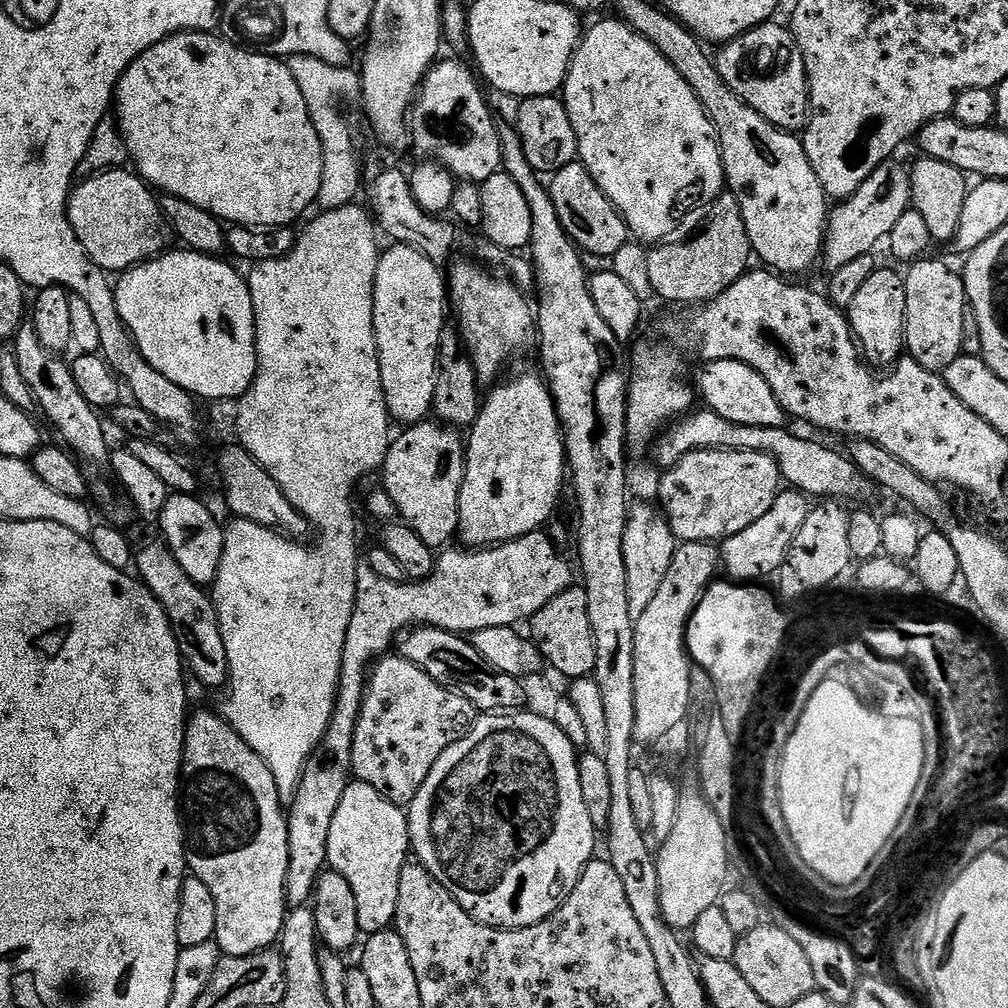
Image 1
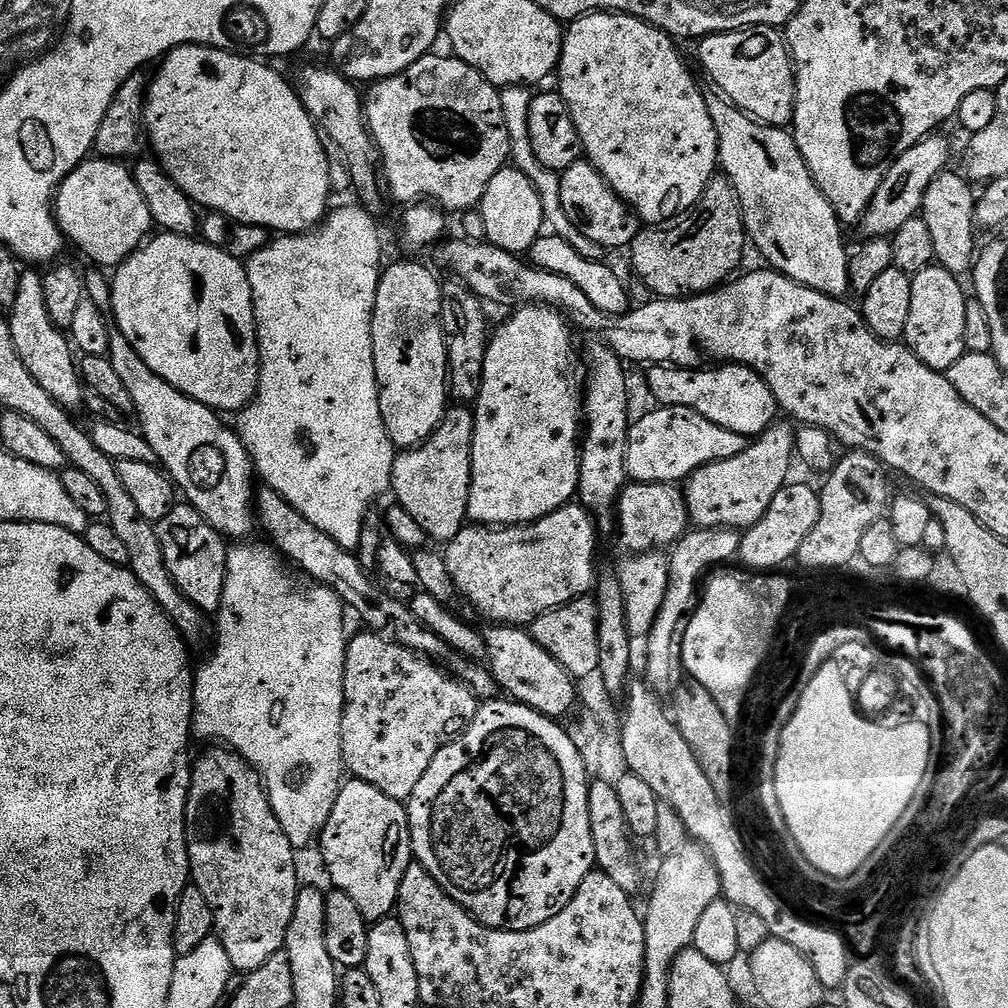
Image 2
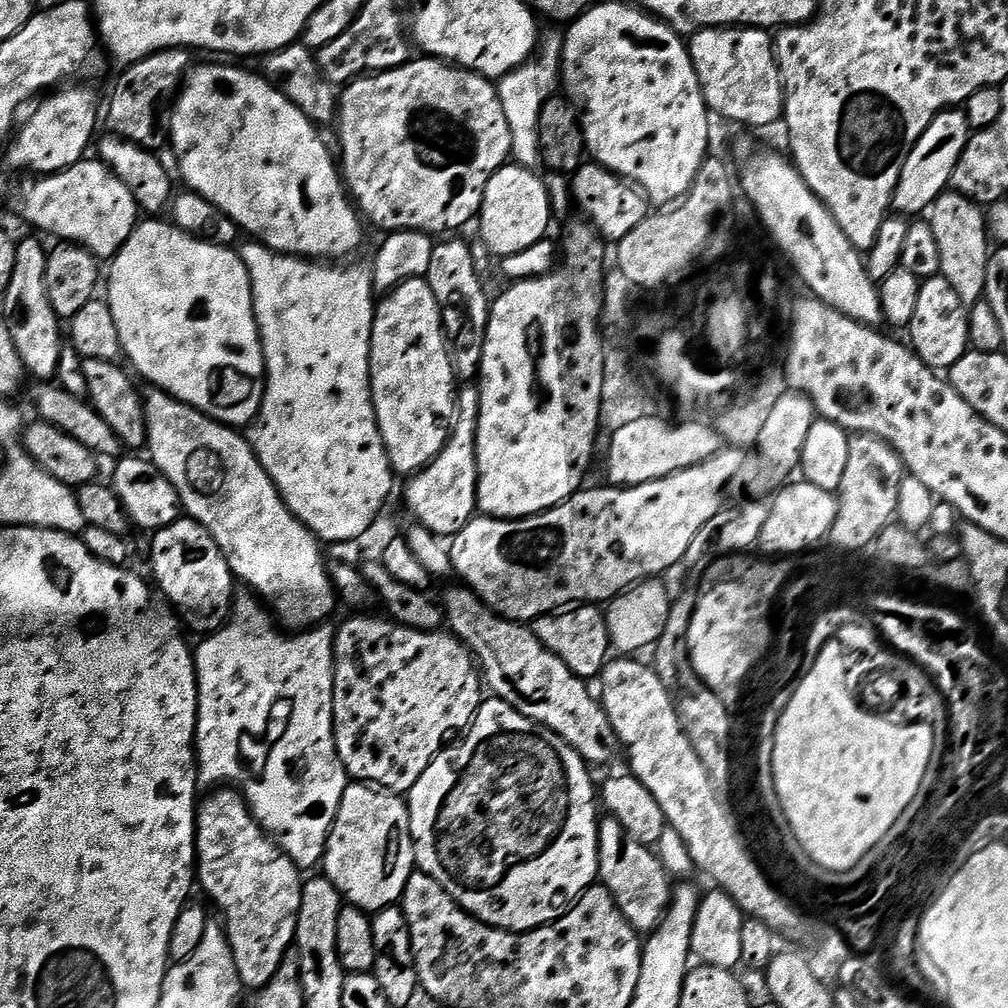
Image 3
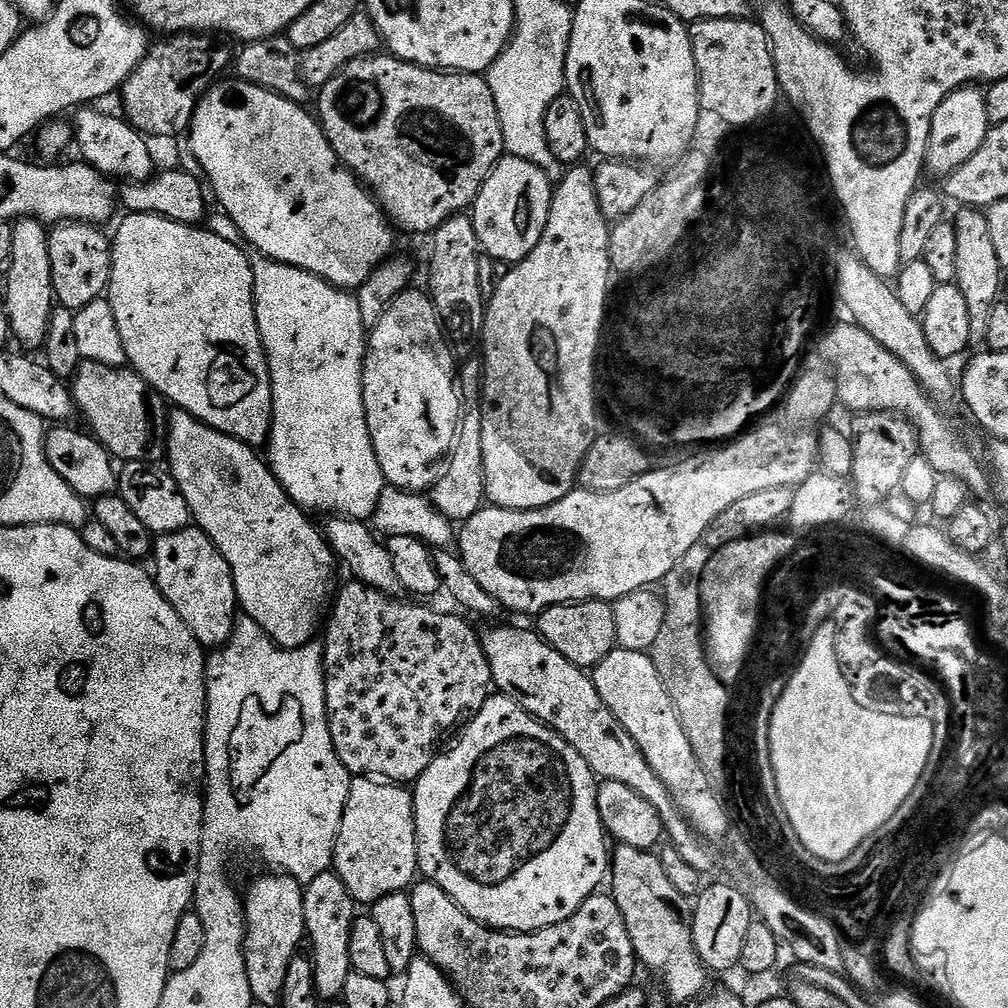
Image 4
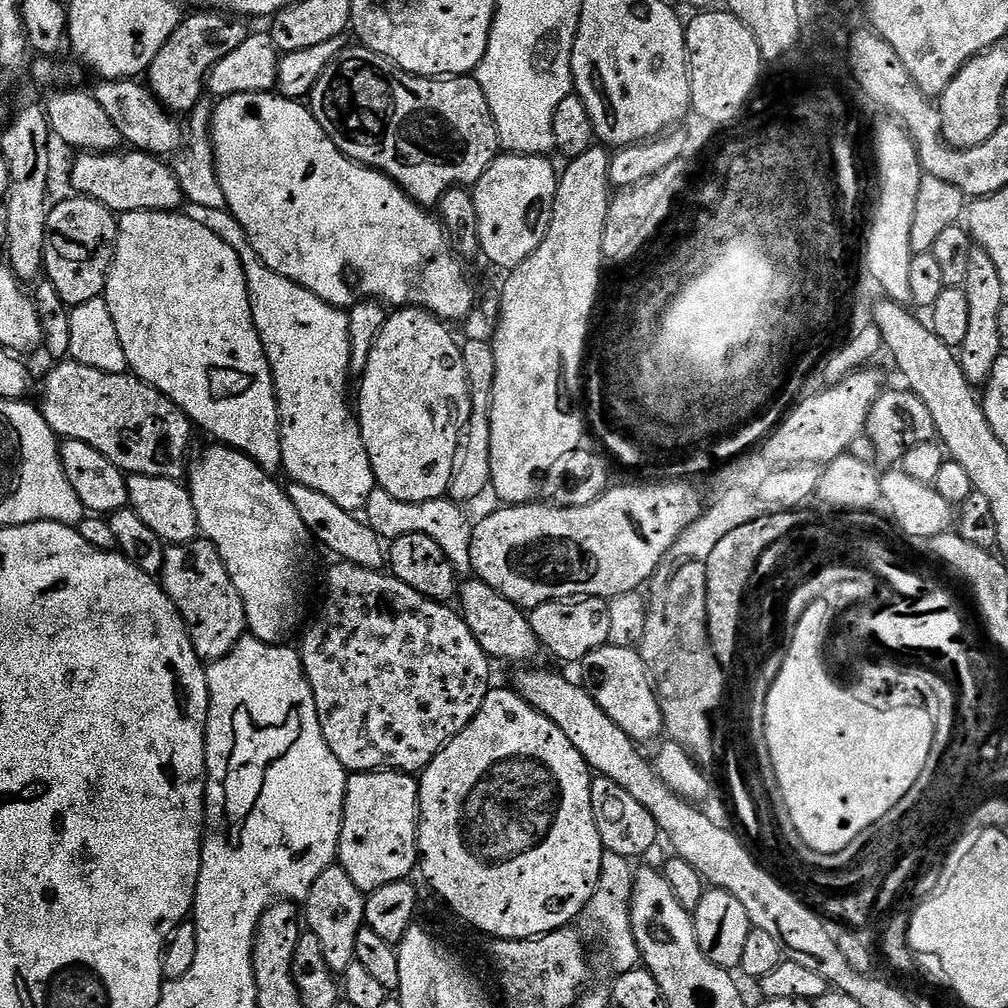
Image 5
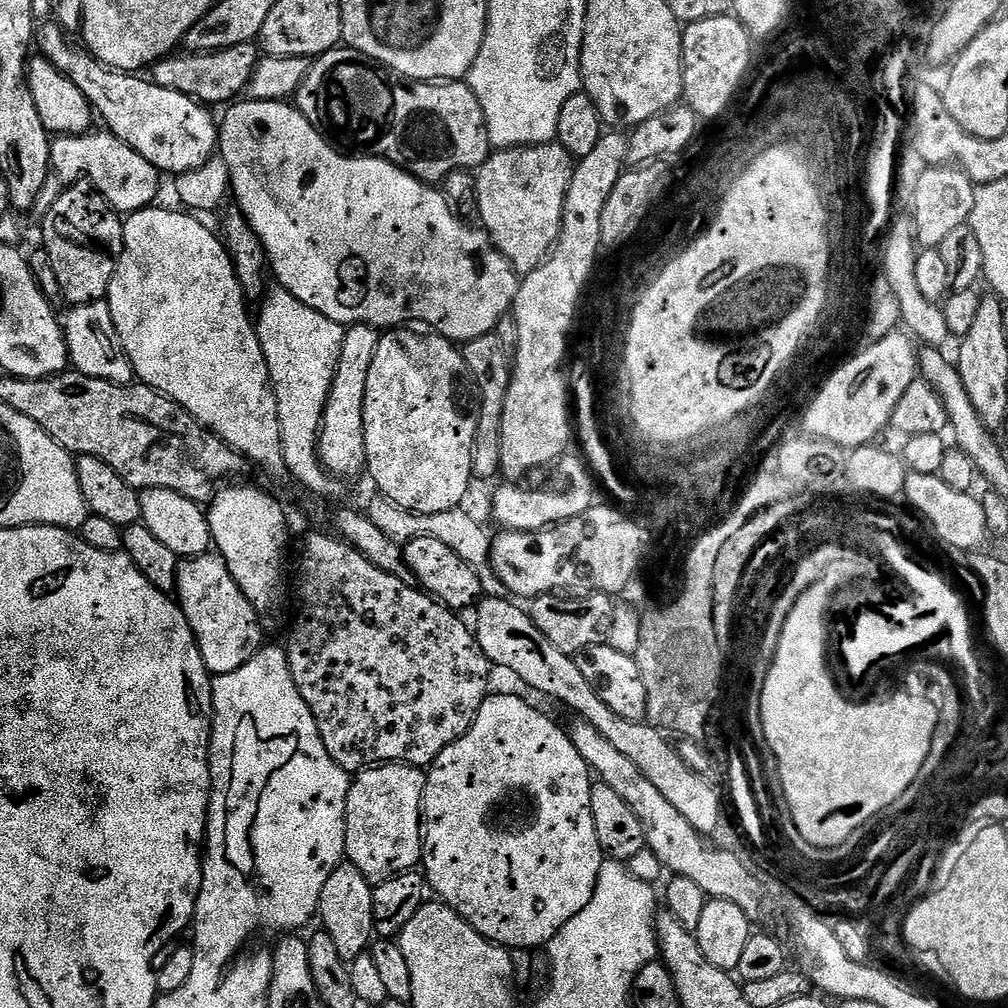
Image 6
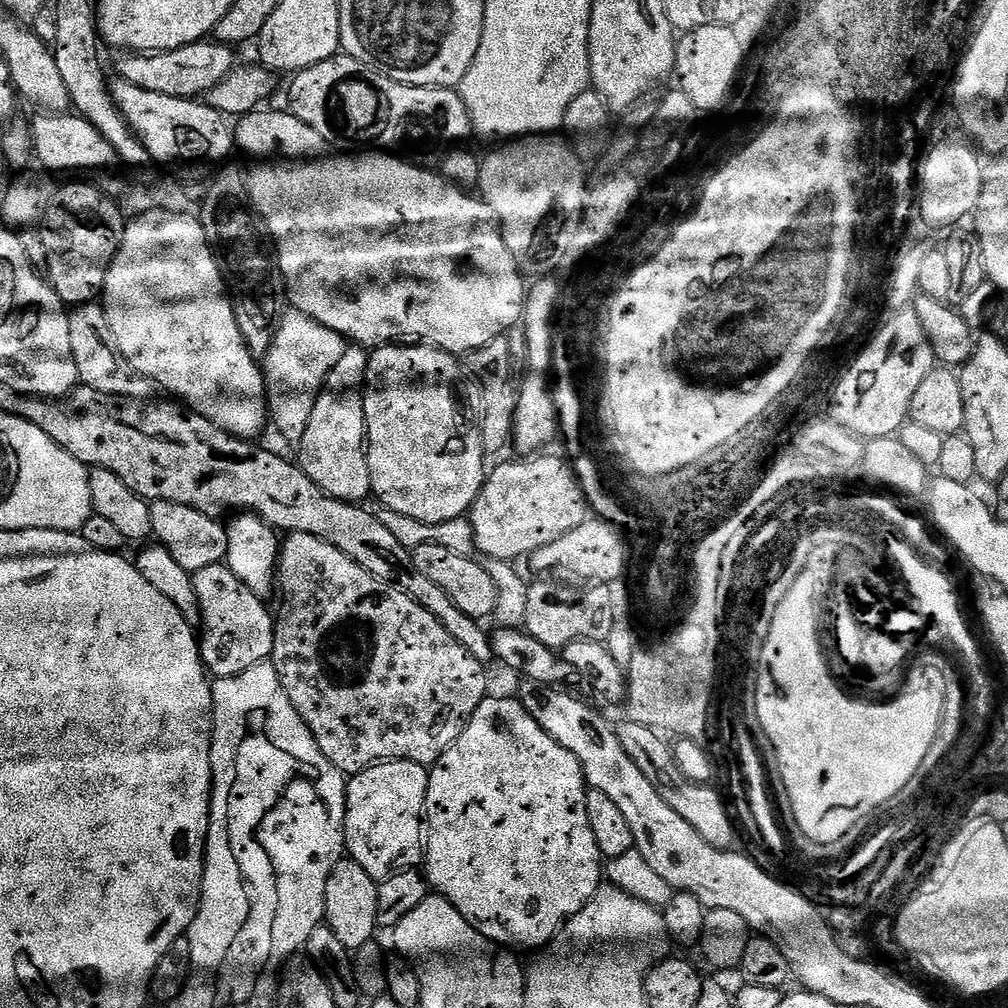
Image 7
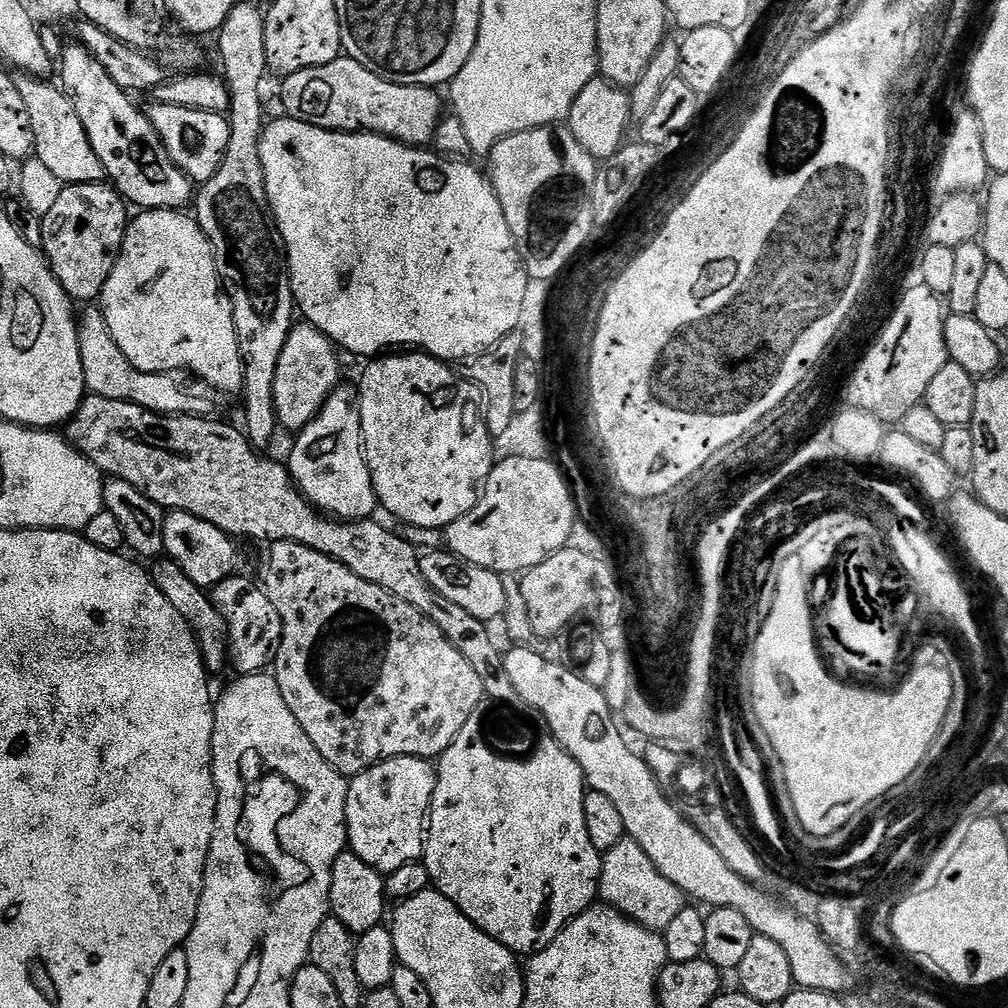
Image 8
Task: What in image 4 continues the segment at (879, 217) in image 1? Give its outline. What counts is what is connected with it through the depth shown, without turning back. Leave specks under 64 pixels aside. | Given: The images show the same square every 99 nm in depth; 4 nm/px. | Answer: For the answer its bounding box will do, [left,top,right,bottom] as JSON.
[924,87,989,178]

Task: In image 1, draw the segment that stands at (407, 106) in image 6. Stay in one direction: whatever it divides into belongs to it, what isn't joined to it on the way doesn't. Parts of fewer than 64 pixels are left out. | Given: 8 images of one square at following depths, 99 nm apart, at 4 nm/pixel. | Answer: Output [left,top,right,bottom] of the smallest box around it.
[410,60,504,185]

